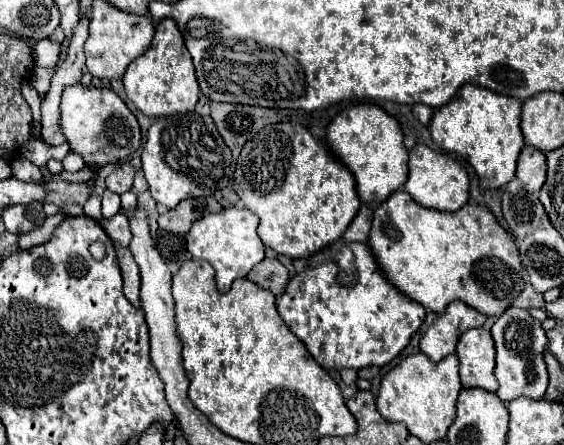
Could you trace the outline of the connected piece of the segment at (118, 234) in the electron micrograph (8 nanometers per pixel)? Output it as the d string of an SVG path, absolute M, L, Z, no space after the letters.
M115 215L113 219L107 219L105 223L101 221L101 225L103 225L103 229L107 231L107 235L113 239L113 241L117 241L117 243L121 243L123 247L127 247L129 245L129 241L131 241L131 229L129 229L129 223L127 223L127 217L125 215Z

